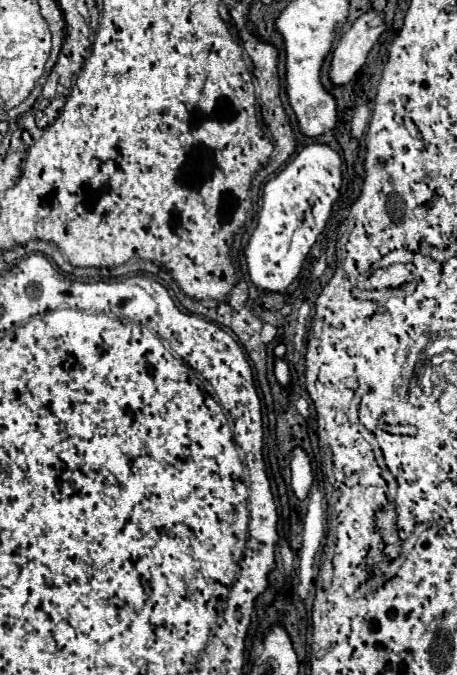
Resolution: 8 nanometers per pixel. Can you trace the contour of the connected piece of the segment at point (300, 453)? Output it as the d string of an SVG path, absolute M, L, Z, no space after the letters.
M296 446L292 450L292 462L290 462L290 468L292 468L292 490L296 494L298 500L306 500L308 498L308 492L312 488L312 466L310 466L310 458L308 454L304 452L304 448Z

